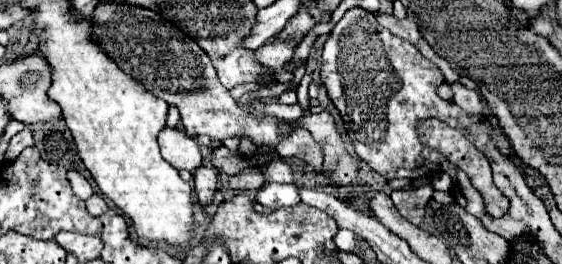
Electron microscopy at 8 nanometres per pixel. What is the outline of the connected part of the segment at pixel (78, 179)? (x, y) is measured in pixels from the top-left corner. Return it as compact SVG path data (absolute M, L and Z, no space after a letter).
M68 170L68 180L70 180L72 190L74 190L74 194L76 194L78 198L88 200L88 198L94 194L94 190L92 190L90 182L88 182L82 174L78 174L76 170Z

